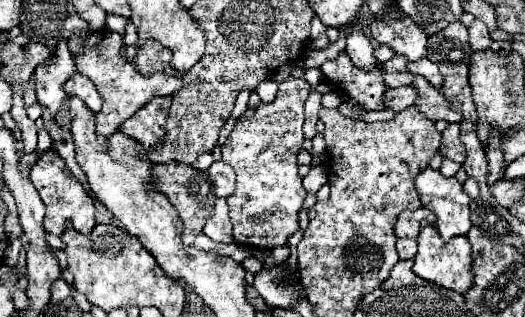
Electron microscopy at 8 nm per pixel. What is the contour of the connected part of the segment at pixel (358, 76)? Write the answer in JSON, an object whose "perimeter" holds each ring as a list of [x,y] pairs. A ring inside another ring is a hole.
{"perimeter":[[[345,51],[339,53],[337,59],[325,61],[321,71],[335,93],[341,97],[353,97],[355,103],[369,111],[383,109],[383,93],[387,85],[383,81],[383,69],[377,67],[373,71],[357,69]]]}

